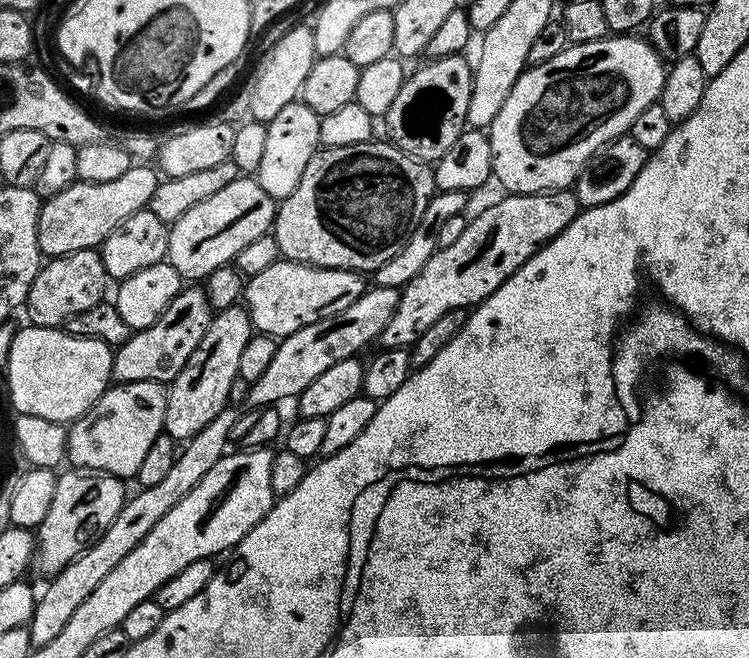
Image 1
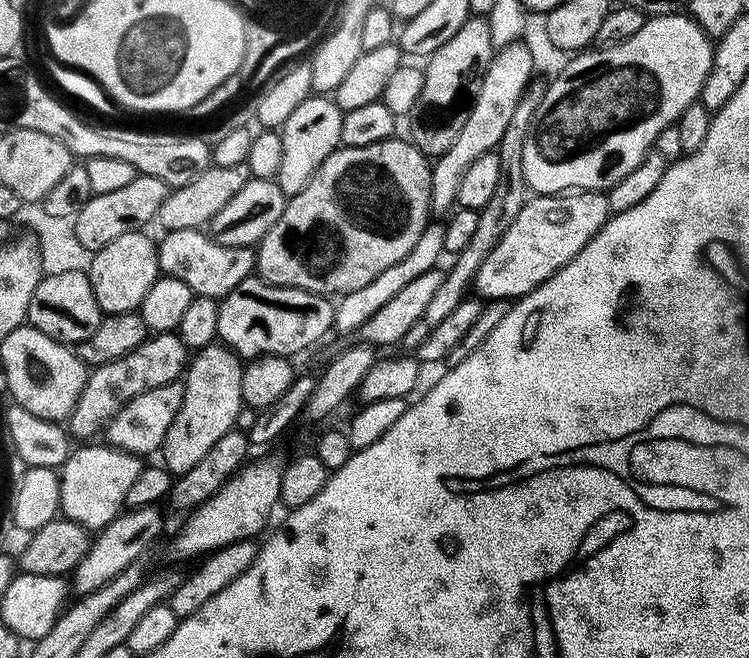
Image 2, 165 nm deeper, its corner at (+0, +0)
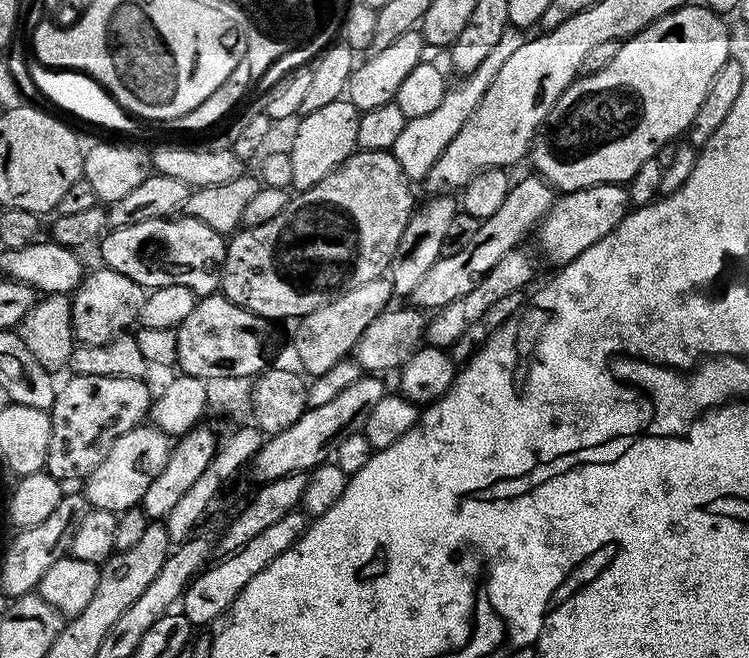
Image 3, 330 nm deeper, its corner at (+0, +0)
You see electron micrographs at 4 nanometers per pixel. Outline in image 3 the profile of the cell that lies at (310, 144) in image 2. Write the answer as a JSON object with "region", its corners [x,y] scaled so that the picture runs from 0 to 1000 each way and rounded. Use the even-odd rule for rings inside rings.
{"region":[[[455,149],[419,167],[411,176],[399,178],[401,190],[390,207],[387,246],[393,252],[393,277],[390,286],[405,289],[430,277],[435,264],[441,264],[459,245],[477,229],[475,211],[478,210],[478,185],[481,170],[463,149]]]}

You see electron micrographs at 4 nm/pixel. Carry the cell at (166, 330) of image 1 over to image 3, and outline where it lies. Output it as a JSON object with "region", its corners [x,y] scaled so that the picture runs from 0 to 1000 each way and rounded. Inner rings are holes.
{"region":[[[96,568],[92,573],[87,584],[79,585],[67,622],[67,684],[61,690],[59,711],[73,729],[107,733],[127,714],[131,702],[136,702],[136,696],[142,696],[147,678],[152,678],[152,672],[163,666],[163,660],[194,643],[203,617],[206,596],[198,591],[199,579],[188,573],[166,574],[131,568],[113,571]]]}

